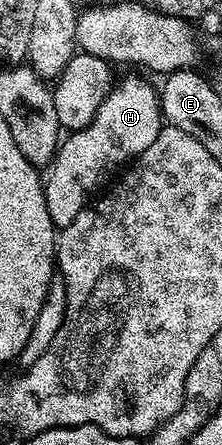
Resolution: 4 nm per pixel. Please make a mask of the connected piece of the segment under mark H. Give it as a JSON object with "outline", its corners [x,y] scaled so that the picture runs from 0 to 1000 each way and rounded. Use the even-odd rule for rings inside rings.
{"outline":[[[559,171],[545,180],[536,173],[459,238],[441,238],[405,283],[347,297],[306,297],[275,312],[252,353],[207,380],[194,398],[207,472],[225,472],[239,508],[261,517],[315,508],[315,499],[351,490],[365,472],[563,371],[635,351],[658,328],[694,321],[725,285],[730,254],[707,191],[685,191],[631,171]]]}

